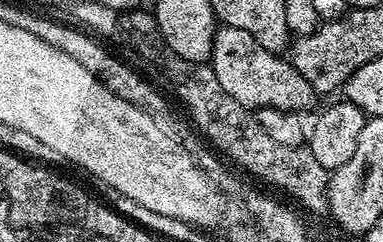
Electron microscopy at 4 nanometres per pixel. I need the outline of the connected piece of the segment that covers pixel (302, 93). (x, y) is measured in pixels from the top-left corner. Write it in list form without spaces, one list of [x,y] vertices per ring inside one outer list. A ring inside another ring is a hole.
[[[221,26],[212,39],[212,54],[210,65],[218,77],[222,89],[234,97],[244,107],[255,109],[257,107],[273,107],[283,111],[304,113],[304,110],[318,99],[317,92],[298,73],[298,69],[292,66],[287,58],[281,57],[275,51],[262,49],[250,33],[242,29]]]

